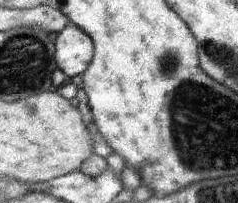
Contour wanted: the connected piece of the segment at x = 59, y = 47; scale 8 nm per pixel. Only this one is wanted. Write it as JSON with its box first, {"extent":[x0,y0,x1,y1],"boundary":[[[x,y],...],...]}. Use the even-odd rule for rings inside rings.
{"extent":[54,23,94,78],"boundary":[[[69,23],[57,35],[54,45],[57,68],[70,78],[82,75],[93,59],[94,44],[74,24]]]}

